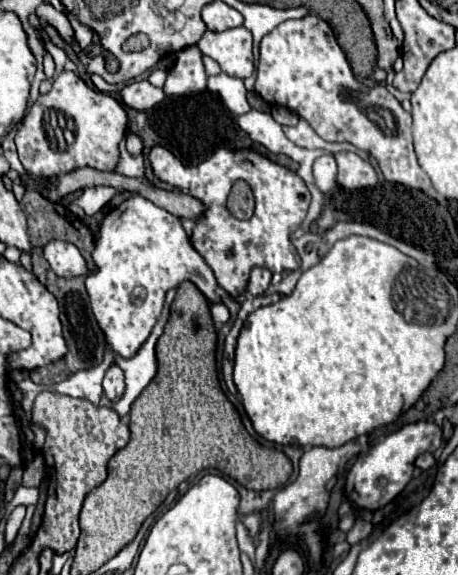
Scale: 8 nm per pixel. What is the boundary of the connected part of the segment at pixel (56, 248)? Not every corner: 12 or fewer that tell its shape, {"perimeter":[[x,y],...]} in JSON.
{"perimeter":[[49,241],[45,259],[59,277],[87,275],[89,267],[73,243]]}

